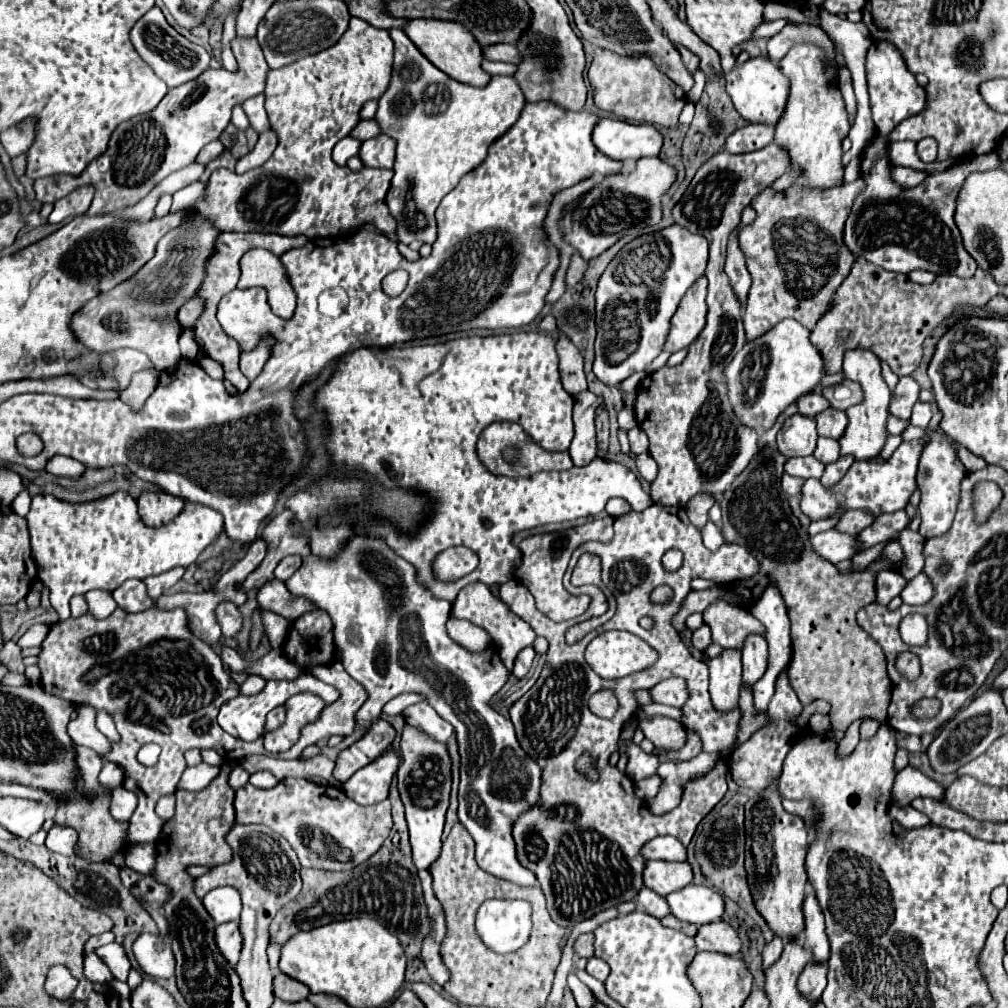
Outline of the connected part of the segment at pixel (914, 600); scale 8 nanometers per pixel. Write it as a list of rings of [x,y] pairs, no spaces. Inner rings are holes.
[[[919,572],[901,592],[905,604],[927,604],[933,598],[933,584],[925,572]]]

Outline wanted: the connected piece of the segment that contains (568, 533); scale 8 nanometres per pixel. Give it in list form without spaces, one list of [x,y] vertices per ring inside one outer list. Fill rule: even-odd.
[[[603,516],[597,518],[593,522],[587,522],[583,526],[575,526],[563,532],[545,532],[545,534],[533,534],[529,538],[525,538],[519,548],[523,554],[523,564],[519,568],[515,568],[515,580],[519,580],[521,584],[525,584],[529,588],[529,592],[533,594],[537,608],[551,618],[553,622],[563,622],[563,620],[571,620],[579,614],[583,614],[589,608],[591,596],[573,596],[563,588],[563,574],[567,570],[569,558],[573,554],[573,550],[577,546],[581,546],[583,542],[589,540],[599,540],[599,542],[609,542],[613,538],[613,518],[611,516]]]

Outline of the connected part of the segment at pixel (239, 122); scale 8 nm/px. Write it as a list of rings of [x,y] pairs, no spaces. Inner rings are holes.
[[[237,105],[233,108],[231,122],[240,130],[246,131],[250,126],[249,120],[243,111],[241,105]]]

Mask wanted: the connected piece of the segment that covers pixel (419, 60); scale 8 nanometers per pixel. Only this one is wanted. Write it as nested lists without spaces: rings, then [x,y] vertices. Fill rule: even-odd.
[[[391,28],[389,32],[395,42],[393,78],[387,92],[379,98],[379,108],[375,114],[381,132],[397,140],[397,158],[393,166],[395,176],[387,194],[387,206],[397,220],[399,242],[411,244],[413,240],[423,240],[427,244],[433,244],[437,238],[435,210],[441,198],[449,194],[467,172],[477,168],[487,158],[489,146],[517,122],[527,100],[513,76],[493,76],[493,80],[485,88],[461,84],[435,68],[409,40],[409,36],[405,36],[403,30]]]

